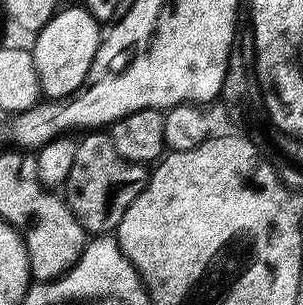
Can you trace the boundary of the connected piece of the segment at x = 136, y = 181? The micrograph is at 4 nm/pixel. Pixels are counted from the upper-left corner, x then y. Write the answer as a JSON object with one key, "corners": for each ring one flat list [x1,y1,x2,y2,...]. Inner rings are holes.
{"corners":[[88,132,76,142,74,168,66,183,66,201,72,215,92,236,108,236,115,231,126,208,146,188,149,167,142,162,126,160,117,152,111,137,104,132]]}

